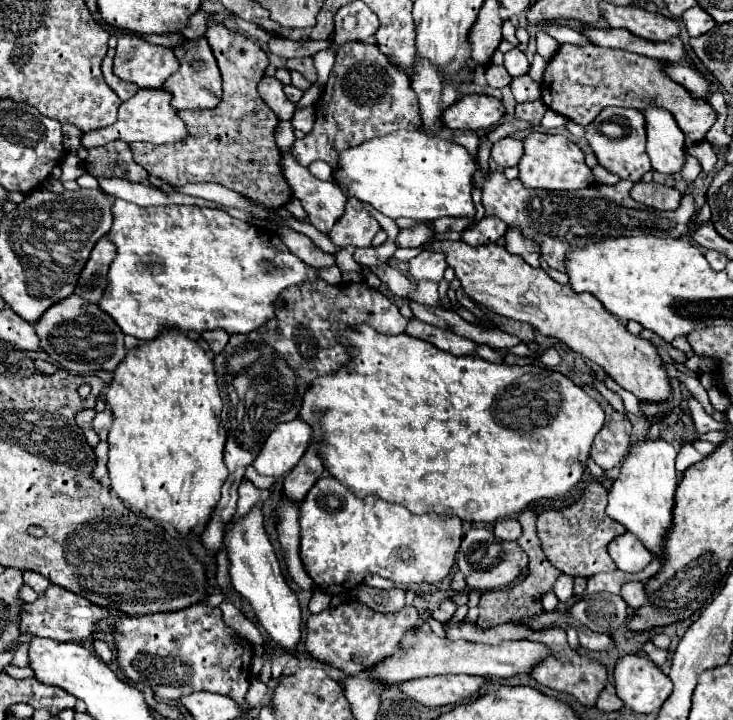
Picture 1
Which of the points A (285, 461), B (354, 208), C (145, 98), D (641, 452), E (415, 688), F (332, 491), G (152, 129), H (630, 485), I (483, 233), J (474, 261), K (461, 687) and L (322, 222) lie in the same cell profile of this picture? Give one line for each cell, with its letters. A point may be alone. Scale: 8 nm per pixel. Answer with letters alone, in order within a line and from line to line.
A
B
C G
D H
E K
F
I
J
L

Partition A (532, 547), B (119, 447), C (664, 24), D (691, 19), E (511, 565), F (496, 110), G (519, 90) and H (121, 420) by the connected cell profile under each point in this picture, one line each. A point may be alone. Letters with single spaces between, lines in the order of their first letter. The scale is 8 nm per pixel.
A
B H
C
D
E
F
G

